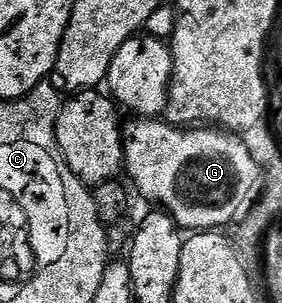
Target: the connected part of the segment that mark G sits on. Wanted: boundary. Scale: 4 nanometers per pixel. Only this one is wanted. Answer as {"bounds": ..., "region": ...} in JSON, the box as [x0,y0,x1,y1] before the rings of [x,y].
{"bounds":[123,118,263,234],"region":[[[133,118],[130,124],[126,123],[123,128],[123,143],[125,145],[125,162],[124,171],[129,172],[129,176],[133,179],[132,187],[141,191],[141,196],[145,200],[150,200],[150,205],[156,206],[158,209],[168,212],[178,228],[189,234],[199,232],[207,232],[210,230],[221,230],[226,226],[232,225],[238,220],[242,220],[247,213],[253,209],[257,199],[261,197],[263,191],[263,169],[257,163],[257,159],[251,154],[251,150],[246,146],[244,139],[240,135],[234,134],[228,130],[222,130],[216,126],[178,126],[170,124],[161,118]]]}

